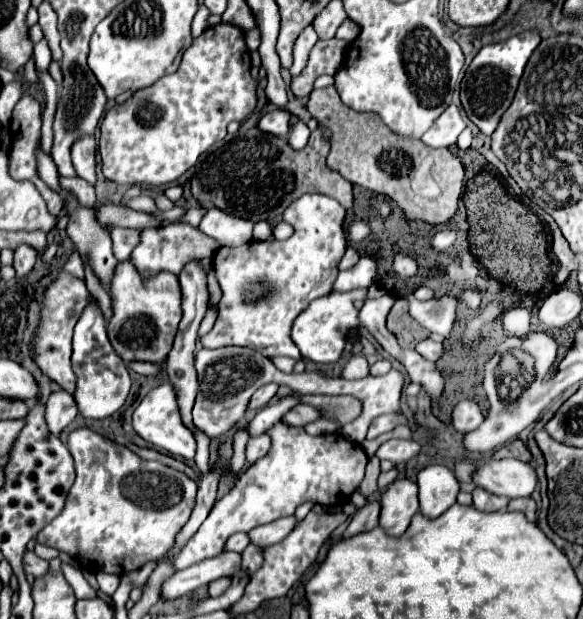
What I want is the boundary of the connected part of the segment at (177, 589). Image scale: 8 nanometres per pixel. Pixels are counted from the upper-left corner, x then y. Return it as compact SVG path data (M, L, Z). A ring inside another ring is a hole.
M223 551L217 557L199 561L197 565L191 565L183 571L175 571L173 575L165 577L161 583L161 601L173 601L179 597L187 597L193 589L207 585L219 577L233 577L241 569L241 555Z

